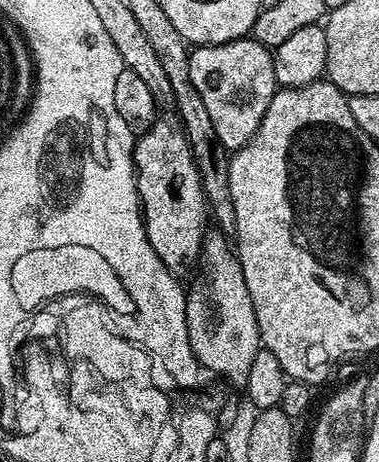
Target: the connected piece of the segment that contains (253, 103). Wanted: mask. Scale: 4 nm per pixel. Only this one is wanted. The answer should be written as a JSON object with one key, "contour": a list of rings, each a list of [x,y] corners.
{"contour":[[[254,37],[199,45],[189,54],[189,81],[205,101],[221,145],[234,153],[257,133],[261,117],[265,117],[265,109],[273,101],[277,90],[275,56],[272,48],[261,45]]]}

